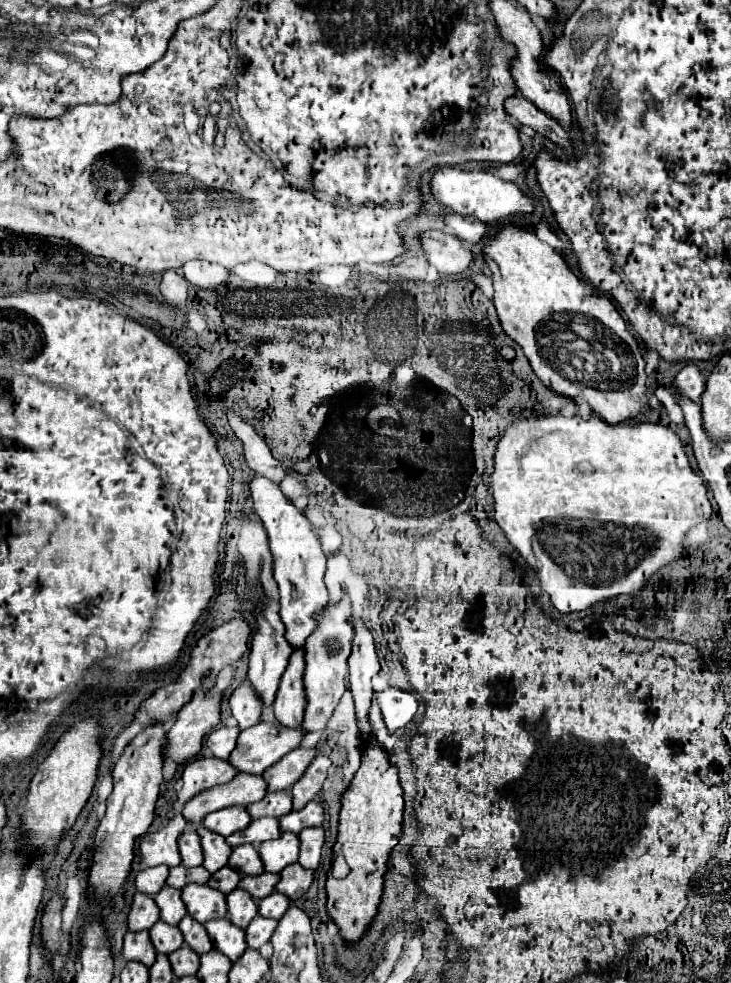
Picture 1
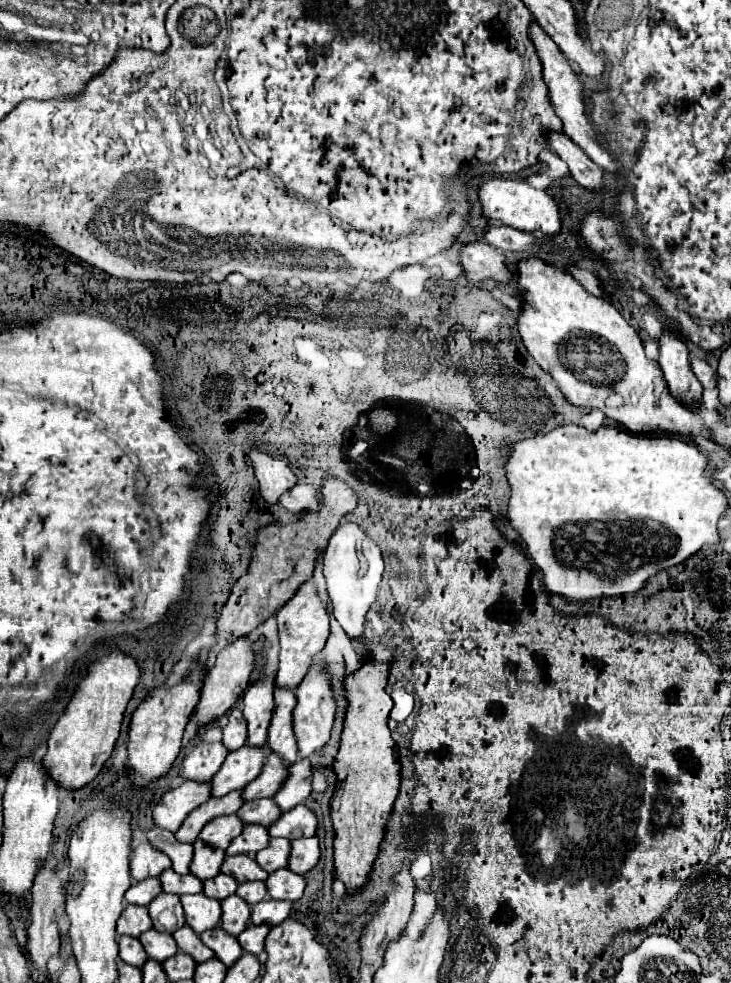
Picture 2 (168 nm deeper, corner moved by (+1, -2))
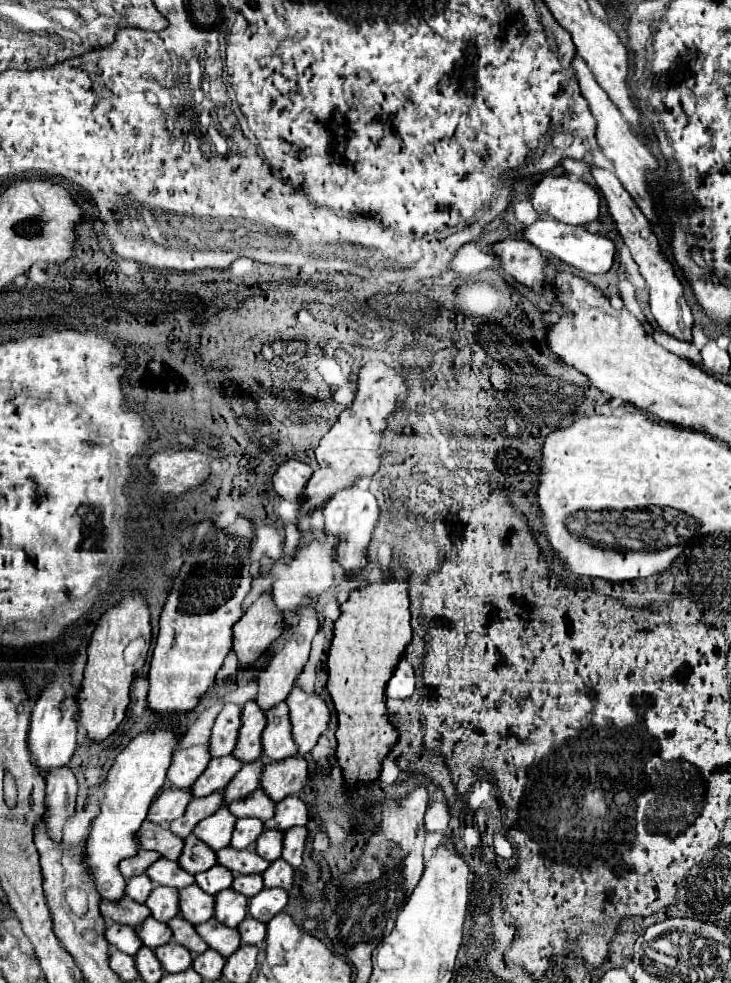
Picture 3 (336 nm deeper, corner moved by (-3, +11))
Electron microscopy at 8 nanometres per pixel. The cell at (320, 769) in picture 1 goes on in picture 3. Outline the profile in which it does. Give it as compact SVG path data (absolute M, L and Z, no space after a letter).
M301 756L285 758L285 762L269 762L261 774L261 788L271 800L281 802L289 794L303 790L307 782L307 760Z

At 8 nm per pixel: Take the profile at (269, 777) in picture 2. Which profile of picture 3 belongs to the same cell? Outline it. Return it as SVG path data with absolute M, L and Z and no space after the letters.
M259 758L257 762L249 762L245 764L237 774L235 778L227 784L225 788L225 804L233 802L233 800L239 800L239 798L245 798L249 796L253 790L259 788L259 776L261 776L261 770L263 770L263 760Z

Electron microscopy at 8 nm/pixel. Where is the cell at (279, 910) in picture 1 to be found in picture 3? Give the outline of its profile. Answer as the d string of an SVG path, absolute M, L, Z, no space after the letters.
M263 888L249 900L249 914L261 922L269 922L287 906L289 894L283 888Z

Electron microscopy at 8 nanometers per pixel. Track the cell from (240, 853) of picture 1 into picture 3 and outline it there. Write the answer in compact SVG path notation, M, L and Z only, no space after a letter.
M231 846L217 850L217 862L229 868L235 874L263 874L269 868L269 862L263 860L255 850L235 850Z

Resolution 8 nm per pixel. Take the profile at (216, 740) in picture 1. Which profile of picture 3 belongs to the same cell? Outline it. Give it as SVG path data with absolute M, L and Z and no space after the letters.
M209 744L191 746L187 750L177 750L177 760L171 762L171 768L167 772L167 778L175 788L187 788L191 786L203 772L205 766L209 766Z

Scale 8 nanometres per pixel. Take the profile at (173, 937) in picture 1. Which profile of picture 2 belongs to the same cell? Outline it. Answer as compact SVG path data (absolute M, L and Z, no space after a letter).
M149 929L139 937L139 941L145 947L147 955L157 961L165 961L173 953L177 953L177 943L173 943L173 937L169 933L159 933L155 929Z

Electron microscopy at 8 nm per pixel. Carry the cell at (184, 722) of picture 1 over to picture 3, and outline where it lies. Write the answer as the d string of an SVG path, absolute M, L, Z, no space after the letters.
M261 594L233 626L233 652L241 664L237 672L243 672L257 662L271 642L281 636L283 626L283 614L275 608L271 594Z

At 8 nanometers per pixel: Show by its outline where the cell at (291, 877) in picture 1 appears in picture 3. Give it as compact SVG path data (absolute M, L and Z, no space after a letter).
M279 858L279 860L271 862L271 866L263 872L265 888L285 888L285 890L291 890L293 874L295 874L295 868L289 866L283 858Z

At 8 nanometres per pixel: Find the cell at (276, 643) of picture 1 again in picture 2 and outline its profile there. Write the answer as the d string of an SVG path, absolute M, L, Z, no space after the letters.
M273 677L251 685L243 695L243 717L247 721L247 745L267 745L267 727L273 713Z

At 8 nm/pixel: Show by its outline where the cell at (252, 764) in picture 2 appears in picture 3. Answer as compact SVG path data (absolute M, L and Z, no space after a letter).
M233 754L213 758L209 762L207 770L191 786L193 796L199 798L199 796L207 796L215 790L223 790L229 784L229 780L237 774L237 770L241 770L241 766L243 766L243 762L237 762L237 758L233 758Z

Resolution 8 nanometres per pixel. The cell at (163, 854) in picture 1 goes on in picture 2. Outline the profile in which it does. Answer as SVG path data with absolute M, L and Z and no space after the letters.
M149 843L137 845L131 861L133 861L131 863L133 865L131 875L133 875L135 881L159 877L161 871L169 869L169 859L165 859L165 855L161 855L161 851L153 851L153 847L149 847Z

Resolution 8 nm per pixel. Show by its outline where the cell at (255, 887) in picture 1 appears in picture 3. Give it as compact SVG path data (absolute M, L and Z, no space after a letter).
M237 874L231 888L247 898L253 898L255 894L263 890L263 876L261 874L243 874L243 876Z

